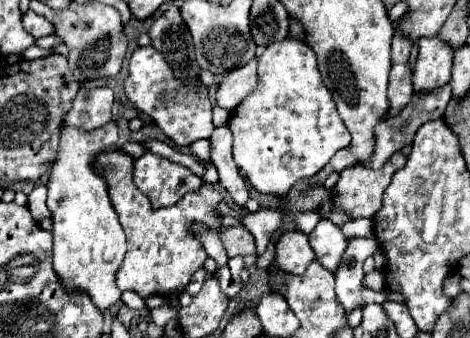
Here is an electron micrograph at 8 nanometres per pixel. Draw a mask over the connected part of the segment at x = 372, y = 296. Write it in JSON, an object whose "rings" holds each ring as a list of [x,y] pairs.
{"rings":[[[355,237],[347,245],[347,251],[339,265],[339,271],[335,273],[337,299],[343,305],[347,315],[353,309],[365,307],[369,303],[385,301],[383,291],[371,291],[363,285],[363,261],[369,255],[373,255],[377,249],[379,249],[379,243],[375,241],[375,237],[365,237],[365,239]]]}

